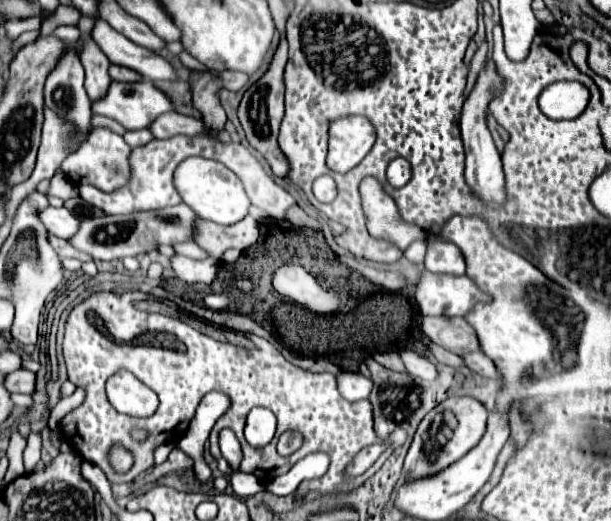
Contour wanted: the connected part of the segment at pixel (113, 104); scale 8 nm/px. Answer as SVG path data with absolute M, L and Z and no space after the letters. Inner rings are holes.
M111 82L107 96L93 102L93 112L121 122L127 130L141 130L153 124L153 118L171 112L173 102L153 82Z

